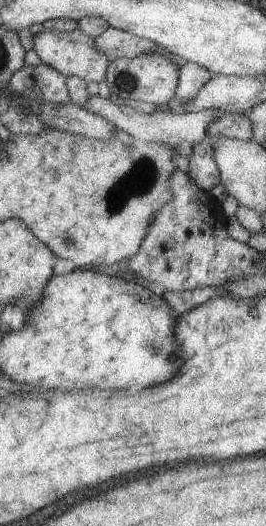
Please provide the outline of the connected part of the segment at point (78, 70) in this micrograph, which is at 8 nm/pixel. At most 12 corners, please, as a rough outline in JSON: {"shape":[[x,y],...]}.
{"shape":[[79,29],[31,37],[63,76],[105,81],[110,59]]}

